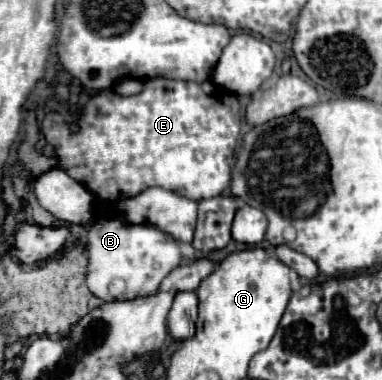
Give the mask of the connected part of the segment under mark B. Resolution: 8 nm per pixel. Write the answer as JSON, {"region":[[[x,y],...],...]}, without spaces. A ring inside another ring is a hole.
{"region":[[[102,217],[88,223],[88,275],[86,283],[104,301],[152,295],[158,283],[180,265],[178,241],[152,223],[128,223],[122,217]]]}

